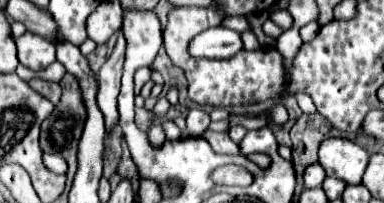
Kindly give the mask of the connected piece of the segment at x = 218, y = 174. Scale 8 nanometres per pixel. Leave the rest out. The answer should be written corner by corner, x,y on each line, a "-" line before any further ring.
225,165
225,167
215,169
211,173
211,179
215,183
223,183
223,185
249,185
251,173
243,167
237,167
237,165

